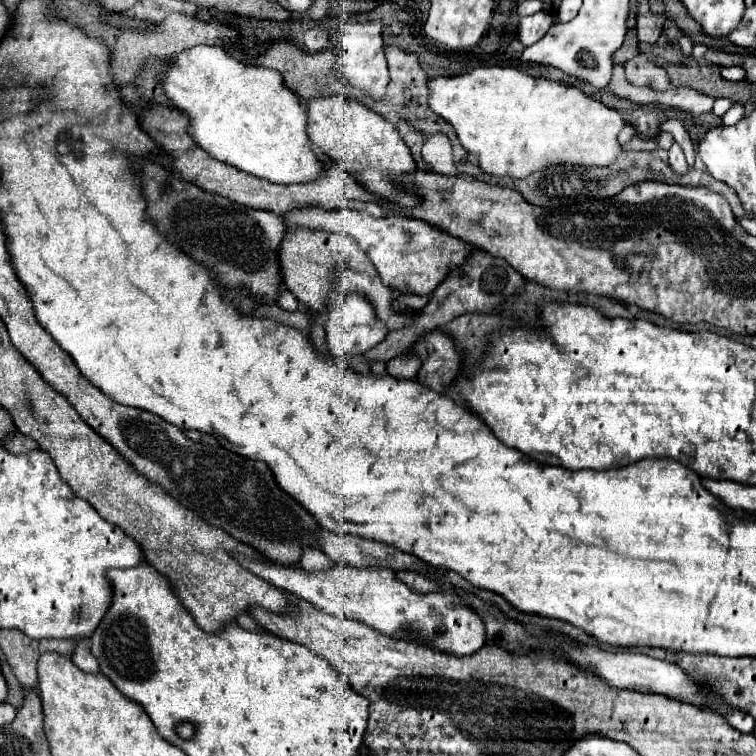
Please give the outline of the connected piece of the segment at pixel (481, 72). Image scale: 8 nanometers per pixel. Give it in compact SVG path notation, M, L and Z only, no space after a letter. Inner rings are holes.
M480 66L458 76L430 78L428 106L436 116L452 124L460 144L470 154L478 156L480 168L490 176L526 178L532 172L564 162L582 166L608 166L622 150L616 136L626 126L620 112L604 106L598 100L592 100L580 88L564 86L546 78L532 78L526 72L508 66Z

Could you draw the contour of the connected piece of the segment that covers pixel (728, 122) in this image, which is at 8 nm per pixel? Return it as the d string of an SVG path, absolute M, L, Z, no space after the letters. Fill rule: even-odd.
M732 104L732 108L722 116L722 126L732 126L732 124L736 124L742 116L744 116L742 104Z

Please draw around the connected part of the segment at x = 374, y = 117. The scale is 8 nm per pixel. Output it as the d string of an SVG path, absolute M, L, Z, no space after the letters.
M318 96L308 100L308 138L316 150L344 162L344 166L354 172L370 192L376 192L378 198L390 198L394 204L402 204L402 208L416 206L414 194L402 192L396 184L390 184L390 178L410 174L416 170L412 154L404 140L400 138L394 124L386 118L360 104L350 96Z

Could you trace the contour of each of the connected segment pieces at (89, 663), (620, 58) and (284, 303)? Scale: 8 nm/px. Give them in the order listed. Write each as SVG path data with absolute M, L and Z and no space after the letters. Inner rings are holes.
M80 638L78 642L76 642L76 646L74 646L74 656L70 656L72 658L72 662L80 668L80 670L84 670L84 672L98 672L100 668L98 668L98 662L94 660L94 656L90 654L90 648L88 648L88 644L86 644L86 638Z
M630 28L630 32L626 34L626 40L622 44L622 48L614 54L614 62L616 64L626 64L626 60L632 60L634 56L638 56L638 38L636 38L636 30Z
M284 290L284 294L278 298L278 306L284 308L286 312L294 312L294 310L300 308L296 296L292 296L292 292L288 292L288 290Z

